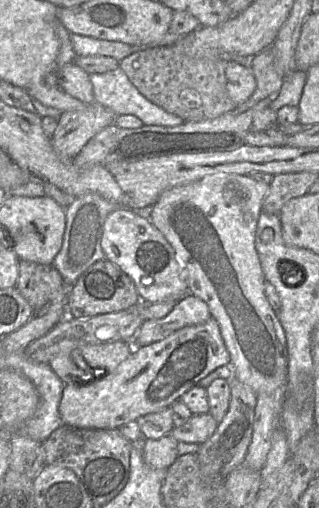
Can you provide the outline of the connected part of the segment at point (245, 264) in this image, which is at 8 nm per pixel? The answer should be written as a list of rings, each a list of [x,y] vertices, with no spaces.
[[[217,173],[163,192],[152,205],[149,220],[173,247],[186,276],[188,291],[206,303],[219,324],[230,355],[233,376],[256,394],[272,393],[286,382],[286,336],[265,295],[265,276],[255,248],[257,221],[270,185],[247,175]]]

